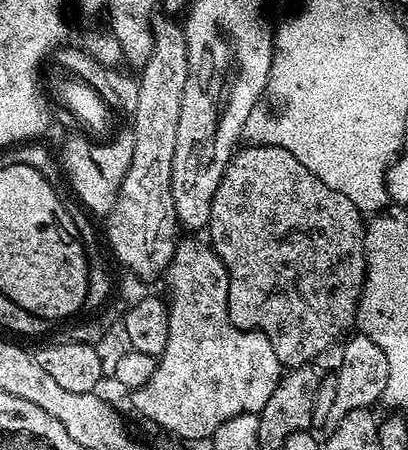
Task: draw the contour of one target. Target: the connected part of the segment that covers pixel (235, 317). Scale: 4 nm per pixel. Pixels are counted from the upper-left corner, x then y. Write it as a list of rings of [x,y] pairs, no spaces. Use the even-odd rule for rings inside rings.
[[[267,142],[242,148],[233,155],[214,194],[206,232],[212,235],[210,247],[228,272],[228,317],[232,325],[244,332],[262,333],[274,346],[281,366],[297,368],[320,358],[316,356],[341,339],[340,332],[357,323],[366,275],[366,220],[346,194],[330,190],[285,148]]]

